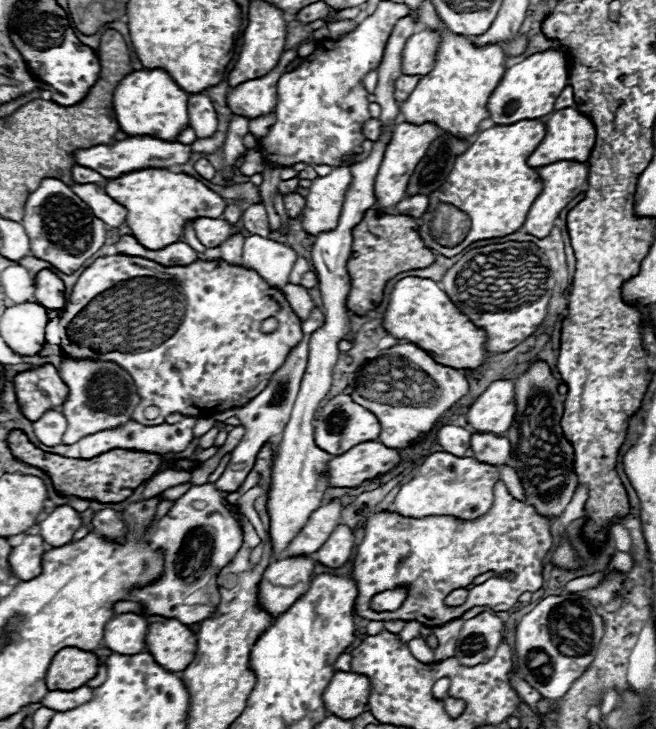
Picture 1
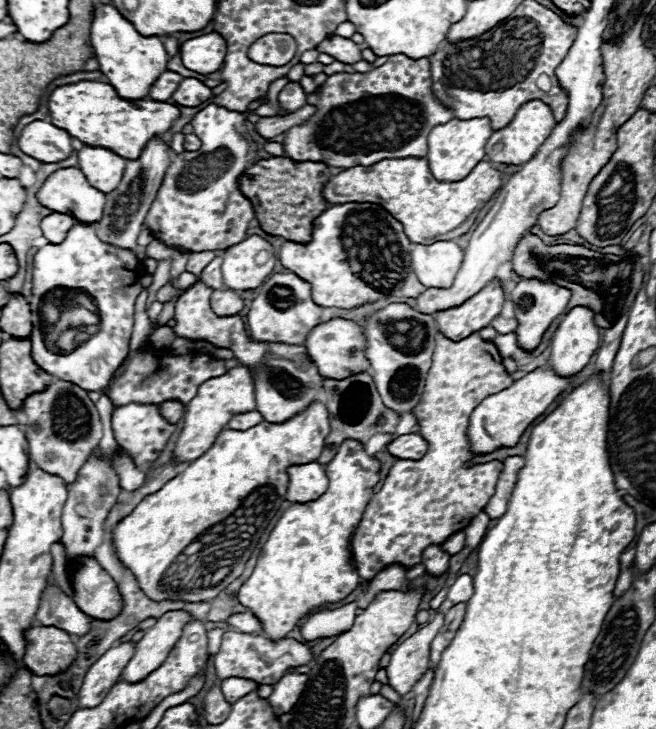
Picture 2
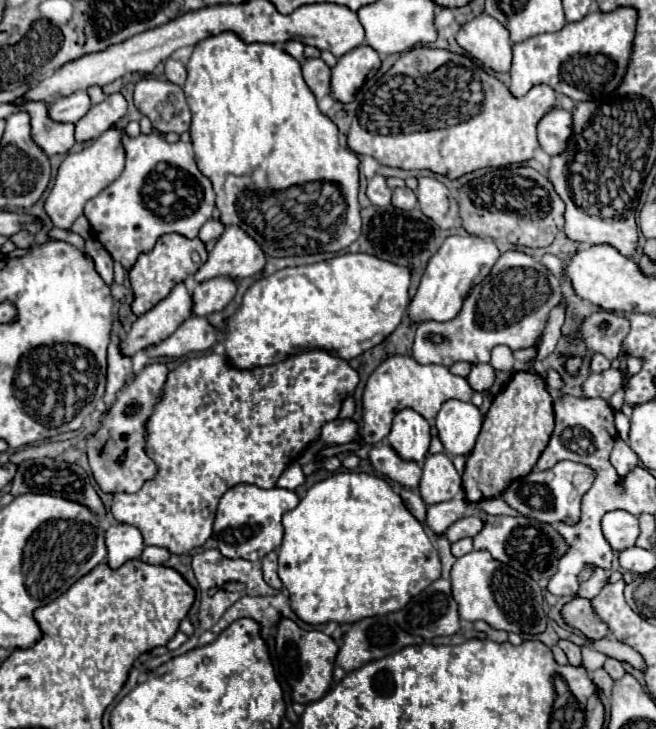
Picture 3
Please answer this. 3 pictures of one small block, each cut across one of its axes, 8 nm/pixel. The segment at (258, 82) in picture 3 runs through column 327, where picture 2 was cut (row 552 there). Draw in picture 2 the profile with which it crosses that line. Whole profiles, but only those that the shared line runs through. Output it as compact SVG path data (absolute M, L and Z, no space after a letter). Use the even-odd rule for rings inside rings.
M316 402L302 414L284 424L262 422L250 430L224 430L214 446L196 458L182 474L166 482L158 492L148 494L126 518L114 528L114 546L120 562L136 576L136 582L148 598L162 602L208 602L216 598L230 582L240 576L240 566L232 566L220 582L204 582L208 574L176 574L180 554L216 522L232 518L244 498L260 486L276 486L280 494L288 492L288 466L314 462L326 442L330 418L324 404Z

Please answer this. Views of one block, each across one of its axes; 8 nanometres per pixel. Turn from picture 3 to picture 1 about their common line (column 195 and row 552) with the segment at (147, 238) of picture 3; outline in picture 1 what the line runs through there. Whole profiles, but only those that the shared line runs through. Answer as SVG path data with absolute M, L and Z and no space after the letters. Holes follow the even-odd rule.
M210 482L192 486L174 502L168 514L158 520L156 532L150 536L150 546L152 550L160 550L164 554L164 572L156 582L130 592L130 598L144 606L144 614L176 618L188 626L212 618L220 602L216 578L220 570L236 558L242 546L242 530L238 520L230 514L222 500L224 496ZM196 502L200 502L200 508L192 506ZM196 592L208 594L210 604L188 604L186 598Z

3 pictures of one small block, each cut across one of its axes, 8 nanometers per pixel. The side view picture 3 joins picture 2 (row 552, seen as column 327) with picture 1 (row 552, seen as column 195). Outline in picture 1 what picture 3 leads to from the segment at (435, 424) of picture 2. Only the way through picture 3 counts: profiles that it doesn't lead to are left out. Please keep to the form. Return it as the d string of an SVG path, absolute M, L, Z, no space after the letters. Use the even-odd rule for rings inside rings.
M498 482L494 486L494 504L490 508L490 512L478 520L472 522L460 522L452 516L428 516L428 518L402 518L396 512L382 512L382 514L372 514L366 522L366 536L362 540L362 544L358 546L356 558L354 558L354 572L352 576L356 578L356 586L358 586L358 598L354 604L354 610L358 616L366 618L366 620L418 620L430 628L440 626L448 620L460 618L466 610L474 608L474 606L490 606L494 612L502 612L502 610L510 610L516 602L518 596L524 592L536 592L542 588L542 572L544 572L544 558L552 548L552 534L550 534L550 522L548 518L540 518L540 514L536 514L534 506L528 506L520 500L516 500L504 482ZM506 570L516 572L516 580L502 580L502 578L490 578L486 584L478 584L474 588L470 588L468 600L462 606L450 608L444 604L444 598L456 590L456 588L464 588L470 586L472 580L484 572L496 572L502 574ZM398 586L406 586L410 588L410 596L402 602L402 606L394 612L374 612L368 606L368 600L376 594L382 592L386 588L398 588Z

